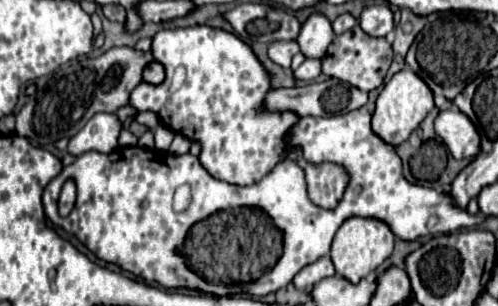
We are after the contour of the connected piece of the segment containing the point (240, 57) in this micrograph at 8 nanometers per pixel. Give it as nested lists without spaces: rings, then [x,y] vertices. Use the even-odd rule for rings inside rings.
[[[207,25],[163,29],[153,37],[153,55],[165,67],[167,79],[161,85],[137,85],[131,93],[131,105],[157,113],[175,133],[199,141],[203,145],[199,159],[213,177],[253,185],[285,157],[285,137],[299,117],[291,111],[279,115],[259,109],[269,91],[269,75],[237,35]],[[177,67],[185,67],[187,77],[181,89],[171,93],[169,85]]]

